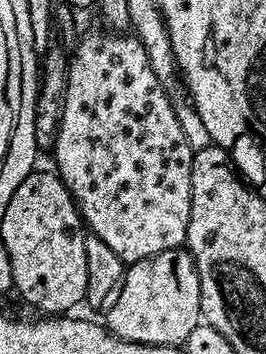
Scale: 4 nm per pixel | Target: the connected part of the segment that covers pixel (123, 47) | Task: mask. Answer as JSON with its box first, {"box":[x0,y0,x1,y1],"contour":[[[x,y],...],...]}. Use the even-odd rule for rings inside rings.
{"box":[51,30,194,265],"contour":[[[112,30],[100,31],[87,33],[78,42],[77,49],[72,49],[67,98],[51,155],[57,163],[56,175],[73,195],[86,229],[103,238],[122,262],[131,265],[186,243],[194,150],[188,144],[140,38]]]}

